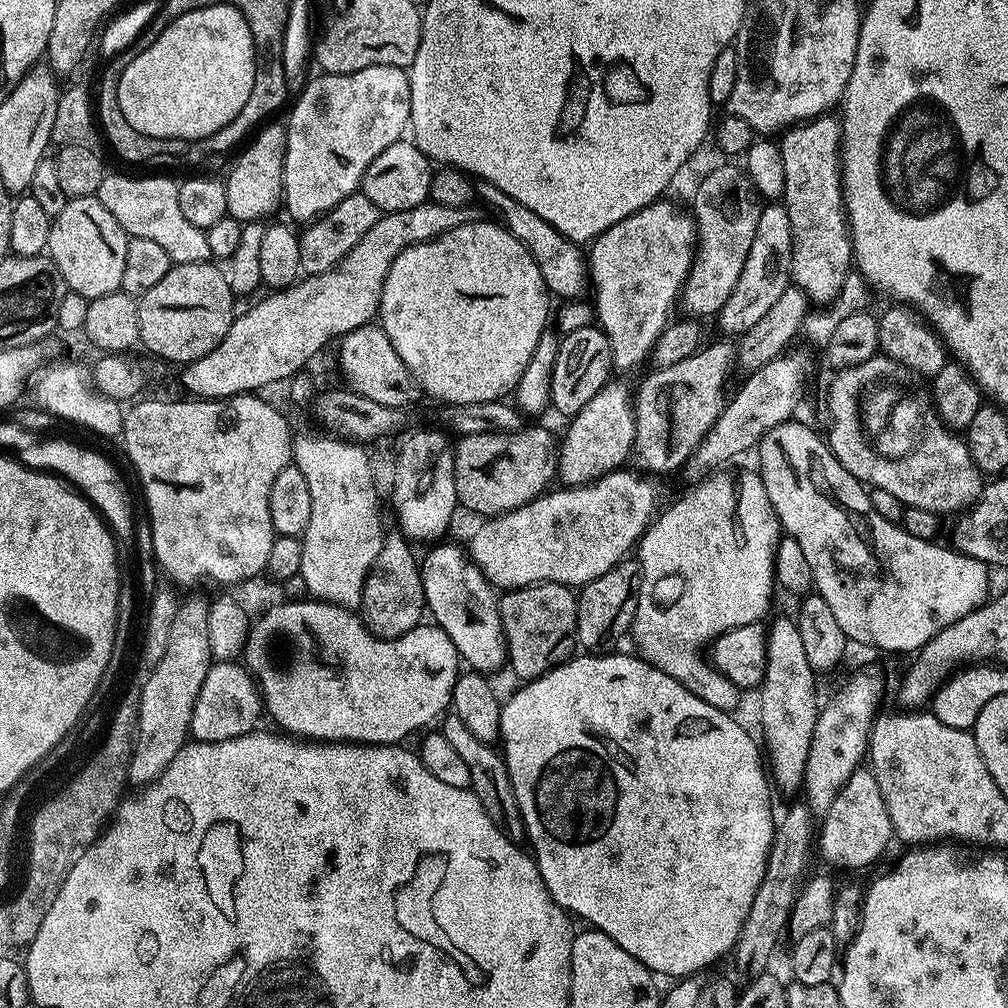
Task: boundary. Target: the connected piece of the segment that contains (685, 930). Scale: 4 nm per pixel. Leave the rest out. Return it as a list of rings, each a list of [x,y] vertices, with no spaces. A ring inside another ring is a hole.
[[[600,654],[580,655],[584,656],[573,655],[565,660],[564,663],[558,664],[548,672],[537,676],[535,680],[521,683],[519,685],[520,689],[509,700],[505,699],[503,701],[500,710],[500,740],[502,745],[504,744],[504,748],[502,747],[504,765],[508,768],[510,782],[514,786],[516,801],[524,819],[526,840],[532,843],[532,848],[530,847],[531,855],[534,857],[538,870],[542,874],[542,882],[546,882],[546,890],[550,890],[554,902],[558,902],[558,906],[563,908],[565,912],[573,917],[581,916],[588,923],[585,925],[591,926],[595,931],[606,933],[610,938],[614,938],[614,942],[618,942],[618,946],[622,946],[622,950],[626,950],[626,954],[638,958],[638,962],[646,965],[657,977],[672,976],[671,978],[683,978],[685,976],[695,976],[703,973],[703,968],[710,967],[715,960],[722,959],[732,947],[737,947],[747,915],[750,914],[751,906],[754,905],[755,895],[758,894],[759,887],[762,886],[764,876],[767,874],[768,856],[771,854],[773,843],[774,818],[772,820],[772,792],[768,789],[770,776],[766,771],[766,764],[764,766],[763,762],[760,761],[761,745],[759,743],[756,745],[752,741],[751,734],[735,720],[735,715],[723,712],[706,702],[702,702],[702,698],[698,698],[698,694],[686,690],[686,686],[682,682],[670,678],[670,674],[666,674],[661,668],[655,668],[653,664],[648,663],[647,659],[641,658],[639,655],[636,655],[637,657],[596,656]]]

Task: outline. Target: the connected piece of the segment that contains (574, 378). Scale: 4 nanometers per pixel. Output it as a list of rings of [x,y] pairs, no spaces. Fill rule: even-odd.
[[[599,326],[579,328],[567,333],[560,340],[558,358],[552,371],[552,402],[551,407],[557,408],[564,418],[571,418],[582,410],[596,394],[608,383],[612,372],[612,343],[608,335]]]

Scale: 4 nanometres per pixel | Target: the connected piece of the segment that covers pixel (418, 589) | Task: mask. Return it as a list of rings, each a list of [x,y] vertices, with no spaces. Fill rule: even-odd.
[[[401,531],[385,537],[375,565],[369,572],[362,594],[363,615],[374,633],[392,639],[419,627],[426,610],[423,573],[410,546],[411,541]]]

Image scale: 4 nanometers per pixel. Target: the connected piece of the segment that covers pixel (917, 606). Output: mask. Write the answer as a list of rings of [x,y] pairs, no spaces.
[[[793,418],[784,424],[779,424],[760,439],[758,475],[760,481],[766,486],[766,494],[770,498],[773,510],[776,511],[776,518],[780,521],[781,529],[787,535],[795,538],[798,544],[802,546],[802,554],[806,554],[806,562],[810,562],[815,591],[822,598],[826,598],[826,603],[830,606],[830,611],[834,613],[838,626],[842,626],[842,634],[846,634],[853,645],[869,644],[870,647],[881,648],[884,652],[915,654],[924,645],[930,643],[943,628],[958,622],[958,618],[970,614],[974,609],[981,608],[990,596],[990,591],[988,592],[989,565],[983,564],[978,558],[961,556],[951,547],[948,547],[949,549],[943,548],[940,542],[914,538],[914,534],[907,532],[895,519],[887,520],[884,518],[871,504],[869,489],[861,484],[858,478],[854,478],[854,474],[850,474],[850,470],[846,470],[846,466],[842,466],[842,462],[838,462],[838,458],[828,447],[827,439],[815,427],[812,427],[813,429],[807,428],[806,425],[799,424],[798,421],[799,419]]]

